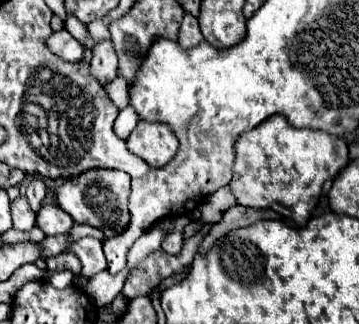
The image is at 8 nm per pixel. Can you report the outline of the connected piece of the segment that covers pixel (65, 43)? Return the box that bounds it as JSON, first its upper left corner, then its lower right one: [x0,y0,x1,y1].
[46,29,84,63]

